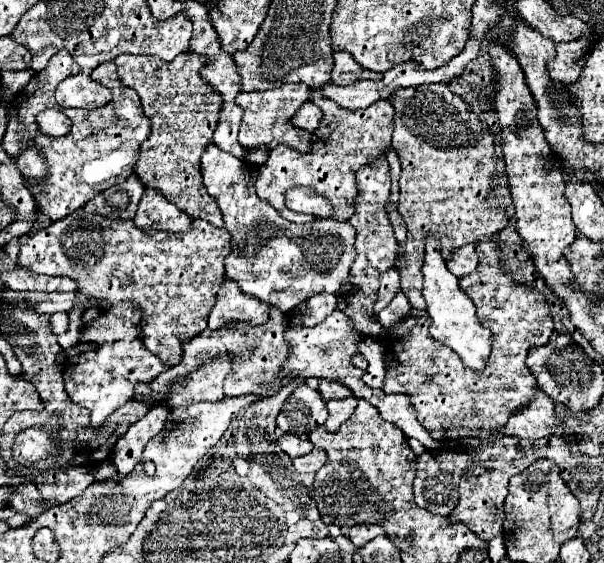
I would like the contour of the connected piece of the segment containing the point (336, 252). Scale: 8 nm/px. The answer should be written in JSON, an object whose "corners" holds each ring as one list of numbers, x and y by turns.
{"corners":[[213,143,201,157,201,175,207,193,215,197,223,213,225,229,233,237,225,273,239,283,243,293,289,313,307,297,323,291,337,293,349,281,351,261,355,259,355,229,351,225,335,219,313,219,297,225,283,219,279,211,255,195,255,171]]}

